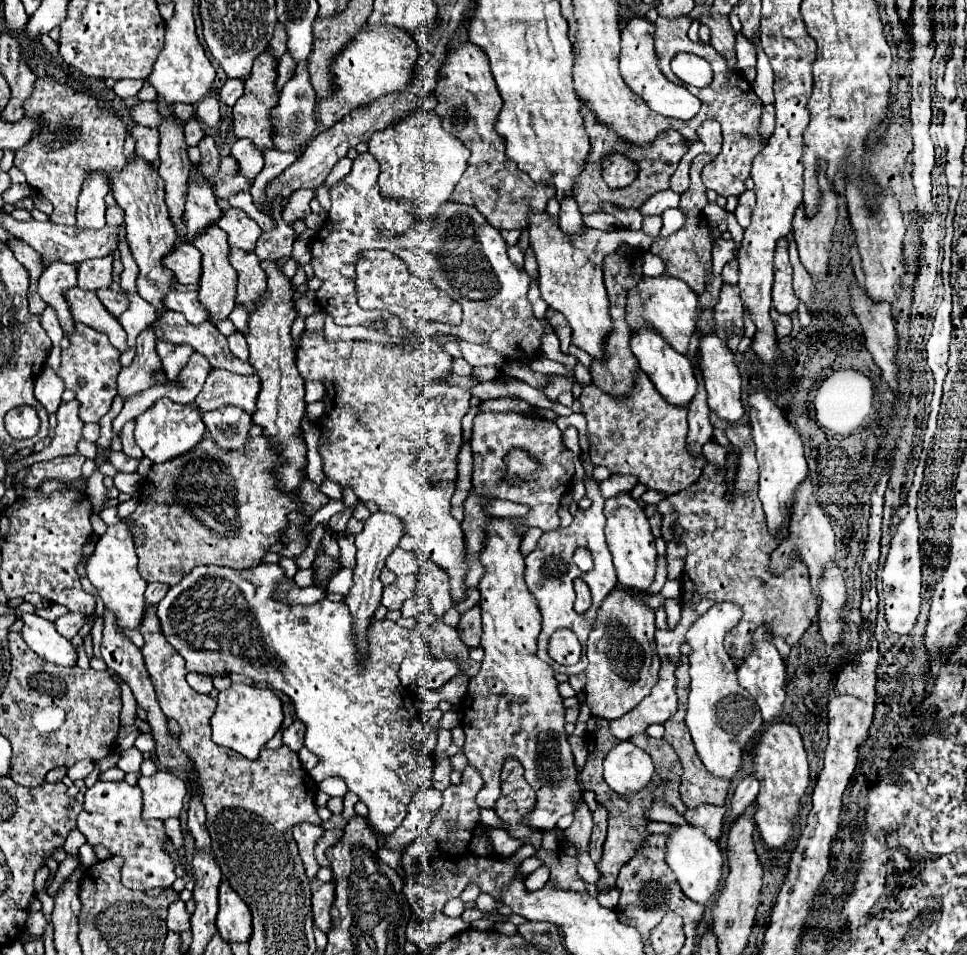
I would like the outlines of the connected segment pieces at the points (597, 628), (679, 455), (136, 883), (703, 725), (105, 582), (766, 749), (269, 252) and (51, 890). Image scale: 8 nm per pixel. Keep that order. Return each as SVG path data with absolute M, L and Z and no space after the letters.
M613 590L597 612L597 622L587 640L587 704L593 716L608 720L620 718L635 708L657 682L659 656L655 650L655 616L653 610L633 600L629 590Z
M637 372L631 396L625 400L617 402L617 398L603 394L595 384L591 384L591 386L583 388L579 402L583 404L583 414L587 418L587 436L591 442L589 454L591 454L591 462L595 466L605 466L611 474L635 476L639 484L643 484L651 490L657 490L661 494L667 494L667 496L689 488L701 476L703 466L705 466L705 456L703 454L693 456L693 454L689 454L689 448L687 448L687 408L685 406L669 406L661 398L661 394L657 392L653 382L643 372Z
M97 780L93 788L85 792L85 804L77 818L77 828L87 838L89 846L105 846L111 856L123 858L121 878L123 886L131 890L149 890L157 886L171 886L175 882L175 862L165 850L167 832L163 820L143 820L141 818L141 790L139 786L129 786L121 782Z
M723 602L709 608L705 616L701 616L687 632L687 644L693 652L689 654L691 692L685 722L691 730L697 754L709 774L725 780L731 780L737 774L741 768L743 750L747 748L749 740L761 732L763 726L757 702L753 702L753 696L749 696L747 690L739 686L737 666L723 646L725 634L739 622L739 618L739 606Z
M123 520L109 526L107 532L97 540L95 552L89 558L85 570L87 570L87 578L97 588L99 598L103 600L105 608L115 614L117 626L131 628L131 630L139 628L147 612L147 602L145 602L147 582L137 572L137 554L135 554L133 536Z
M785 722L771 724L759 738L753 772L757 778L761 778L761 790L757 796L759 810L755 814L757 830L769 848L785 846L795 834L795 818L799 816L801 800L811 786L809 762L799 730Z
M278 197L272 204L272 216L277 221L277 228L273 232L265 232L261 234L259 242L257 242L257 250L255 254L259 256L259 260L277 260L283 256L291 256L291 246L295 242L295 232L293 228L289 228L281 217L281 199Z
M67 856L66 859L60 864L57 872L56 877L53 883L47 888L47 893L54 898L61 888L61 884L69 878L72 874L73 870L76 869L78 866L78 859L73 856Z

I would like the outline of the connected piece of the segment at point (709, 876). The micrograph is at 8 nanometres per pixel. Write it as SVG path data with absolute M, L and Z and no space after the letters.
M689 824L687 826L677 826L675 832L669 834L665 860L667 860L669 868L675 872L681 890L693 902L705 906L717 896L719 884L721 884L721 876L723 876L723 854L719 850L717 842L707 838L703 834L703 830L699 830L695 826L689 826Z

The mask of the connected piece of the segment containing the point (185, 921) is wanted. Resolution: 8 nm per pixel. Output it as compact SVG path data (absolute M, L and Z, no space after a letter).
M177 900L169 906L169 916L167 916L167 928L173 930L173 932L183 932L187 930L191 924L189 924L189 918L191 914L187 912L185 908L185 902L183 900Z

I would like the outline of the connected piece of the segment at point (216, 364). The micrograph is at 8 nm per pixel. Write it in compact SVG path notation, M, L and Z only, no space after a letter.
M165 312L161 320L153 324L153 330L159 340L167 340L171 344L187 344L199 354L203 354L213 368L225 368L237 374L253 374L249 362L239 360L231 354L227 338L217 332L213 322L191 324L183 314Z

